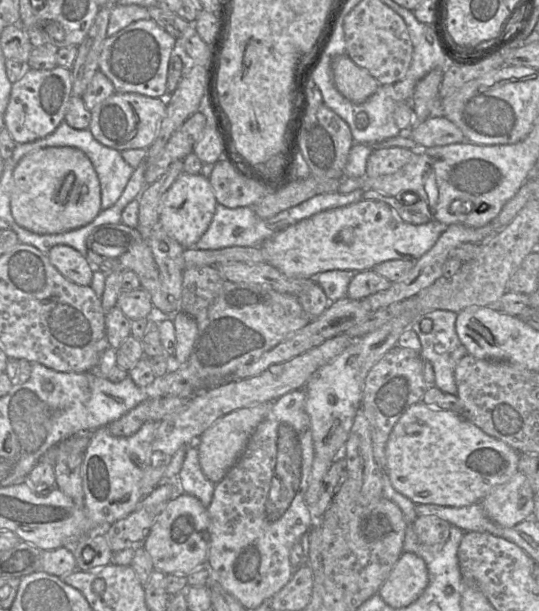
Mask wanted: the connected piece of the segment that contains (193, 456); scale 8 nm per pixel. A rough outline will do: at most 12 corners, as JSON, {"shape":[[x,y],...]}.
{"shape":[[197,443],[185,448],[176,478],[178,492],[205,508],[216,484],[202,472]]}

